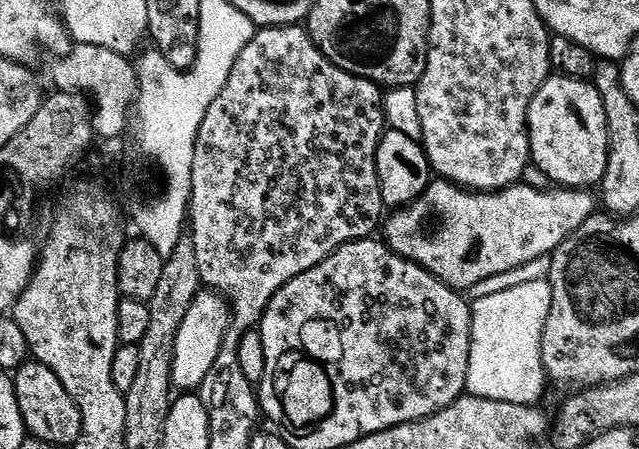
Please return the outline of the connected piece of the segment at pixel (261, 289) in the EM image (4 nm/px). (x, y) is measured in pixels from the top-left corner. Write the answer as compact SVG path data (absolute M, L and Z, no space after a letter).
M302 26L288 28L263 28L255 31L252 42L240 50L224 90L212 102L200 134L192 142L193 163L189 172L190 205L188 215L188 236L195 244L197 267L202 284L211 292L218 293L230 306L230 332L241 338L246 332L253 332L262 323L262 315L268 310L275 294L292 278L300 278L308 270L320 266L324 258L332 255L340 246L357 240L369 240L379 231L383 223L384 205L382 191L376 170L376 150L380 138L387 131L386 112L383 108L384 92L370 80L340 70L312 42L309 31Z

